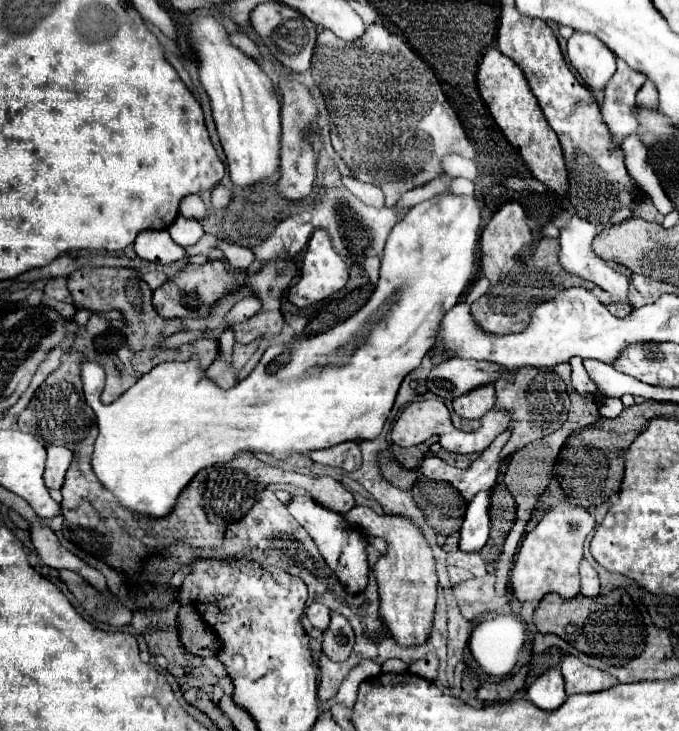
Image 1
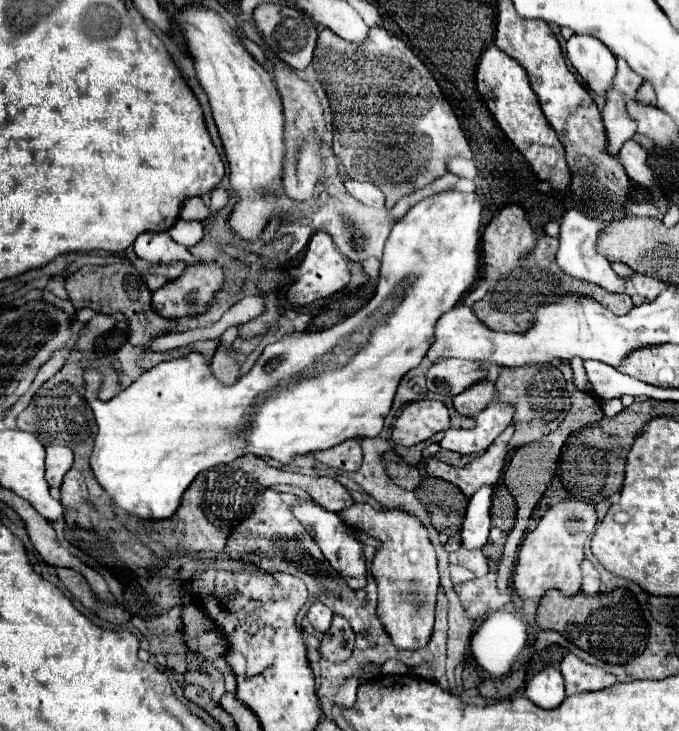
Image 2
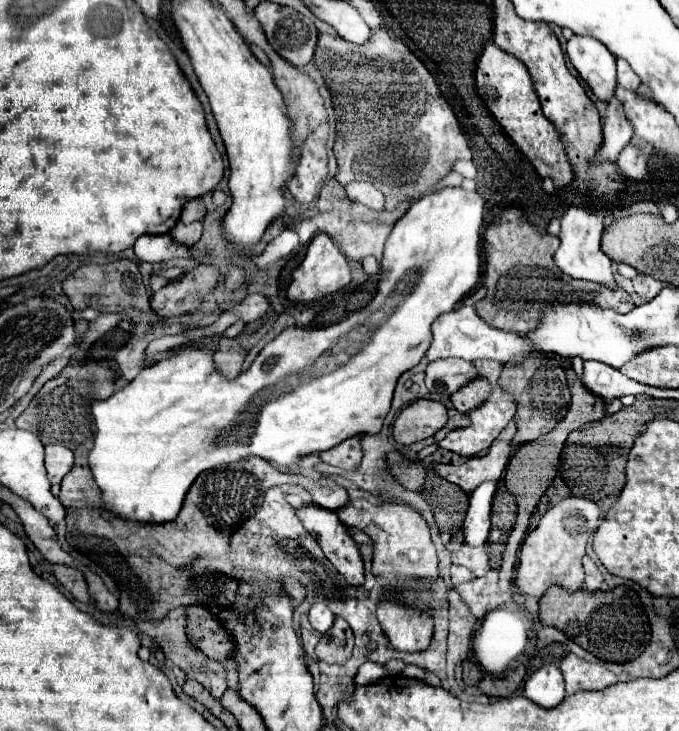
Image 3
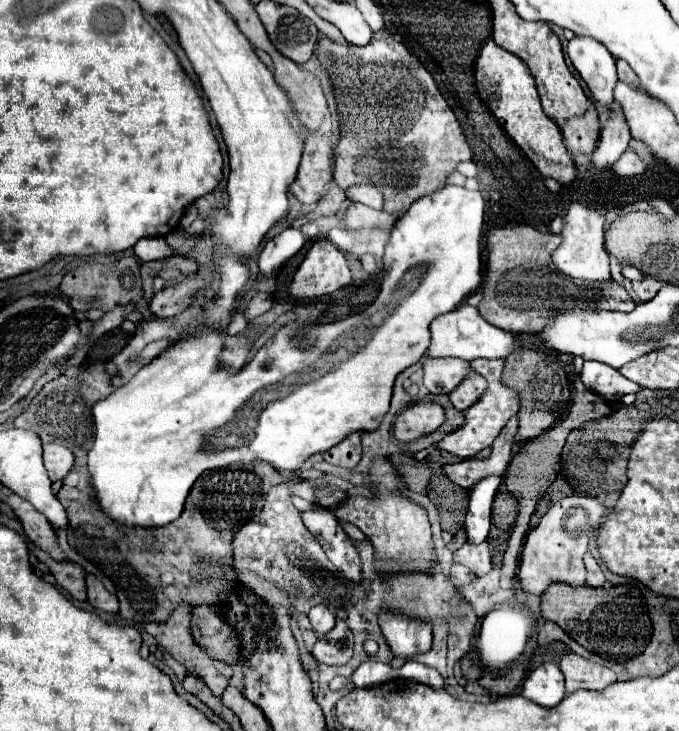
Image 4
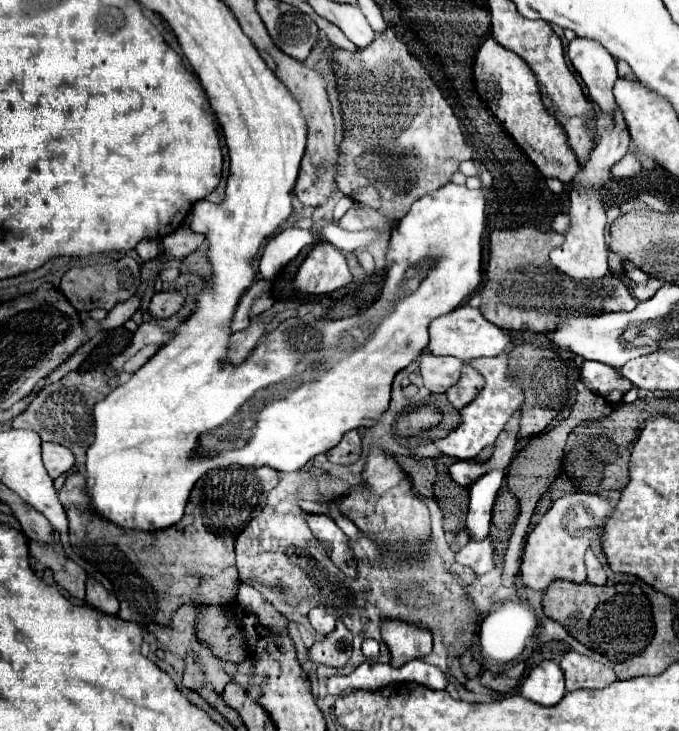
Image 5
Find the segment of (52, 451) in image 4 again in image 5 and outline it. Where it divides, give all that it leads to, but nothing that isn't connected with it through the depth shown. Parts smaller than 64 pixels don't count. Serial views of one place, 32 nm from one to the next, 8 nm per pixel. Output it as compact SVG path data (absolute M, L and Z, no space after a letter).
M44 442L42 444L42 460L48 470L48 474L56 480L58 476L66 474L74 466L74 456L68 448L54 444L54 442Z

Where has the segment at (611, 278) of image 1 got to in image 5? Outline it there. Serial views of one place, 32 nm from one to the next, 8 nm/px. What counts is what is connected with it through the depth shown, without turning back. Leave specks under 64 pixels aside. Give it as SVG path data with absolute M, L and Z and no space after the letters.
M616 108L612 126L600 136L588 164L576 174L572 182L572 204L568 212L568 216L572 216L572 224L568 226L568 232L564 232L564 242L550 252L550 260L558 270L572 276L574 280L596 280L610 274L608 250L604 240L606 212L602 202L602 188L610 180L610 168L628 152L628 142L630 134L626 130L626 122L622 118L622 112Z

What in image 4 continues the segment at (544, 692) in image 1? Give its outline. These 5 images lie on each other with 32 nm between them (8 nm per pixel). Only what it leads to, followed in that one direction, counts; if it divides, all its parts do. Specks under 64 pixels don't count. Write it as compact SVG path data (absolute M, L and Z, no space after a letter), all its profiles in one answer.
M546 662L546 664L538 666L524 680L522 696L544 708L552 708L552 706L560 704L560 700L564 698L564 676L562 676L558 664Z

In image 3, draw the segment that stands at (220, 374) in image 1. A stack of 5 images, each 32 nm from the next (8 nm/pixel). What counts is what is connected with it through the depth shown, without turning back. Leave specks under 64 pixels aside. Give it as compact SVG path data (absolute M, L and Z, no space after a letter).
M220 338L218 350L214 354L214 368L226 380L234 380L240 374L240 370L242 370L244 356L246 356L246 352L236 344L236 340Z

